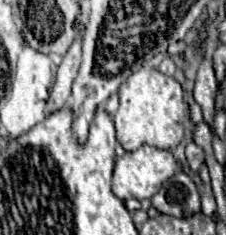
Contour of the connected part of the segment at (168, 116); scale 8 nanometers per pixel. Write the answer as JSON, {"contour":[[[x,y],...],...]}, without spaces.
{"contour":[[[142,67],[122,83],[118,97],[120,107],[114,117],[116,139],[126,151],[134,151],[144,143],[158,149],[174,149],[182,141],[182,117],[186,115],[186,105],[184,91],[174,77],[162,75],[152,67]]]}

